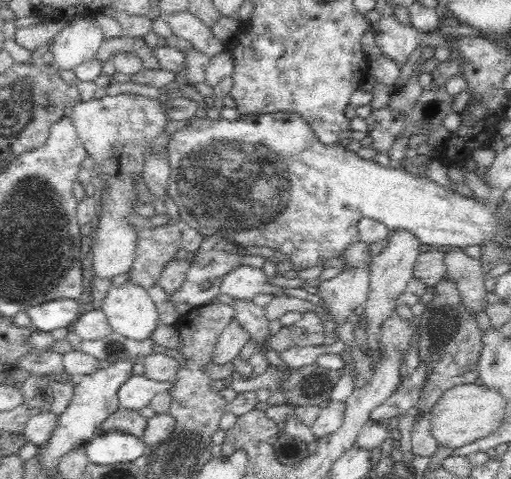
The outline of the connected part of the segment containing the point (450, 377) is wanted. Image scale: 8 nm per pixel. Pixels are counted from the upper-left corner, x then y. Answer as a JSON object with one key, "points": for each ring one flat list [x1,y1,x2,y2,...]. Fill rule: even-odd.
{"points":[[444,278,434,287,434,299,425,307,418,331,420,365,427,365,431,373,414,407,415,415,432,411,446,391,458,385,474,384,480,378,482,340,476,317,463,305,457,286,450,279]]}

